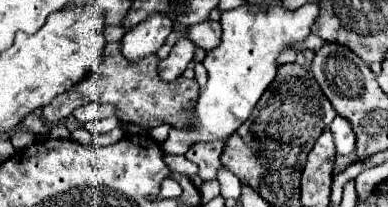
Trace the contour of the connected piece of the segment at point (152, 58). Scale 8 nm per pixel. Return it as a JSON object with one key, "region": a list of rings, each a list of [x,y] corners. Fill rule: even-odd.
{"region":[[[107,43],[103,65],[97,71],[93,71],[87,79],[73,85],[69,91],[57,95],[49,105],[45,105],[43,117],[51,123],[57,123],[69,117],[77,107],[95,101],[95,103],[113,105],[119,121],[129,121],[145,129],[157,127],[161,123],[169,123],[175,129],[187,127],[191,119],[193,103],[197,101],[199,95],[199,85],[193,79],[173,81],[173,83],[161,81],[157,75],[157,63],[159,63],[157,55],[147,55],[145,59],[129,61],[121,53],[121,43]]]}

